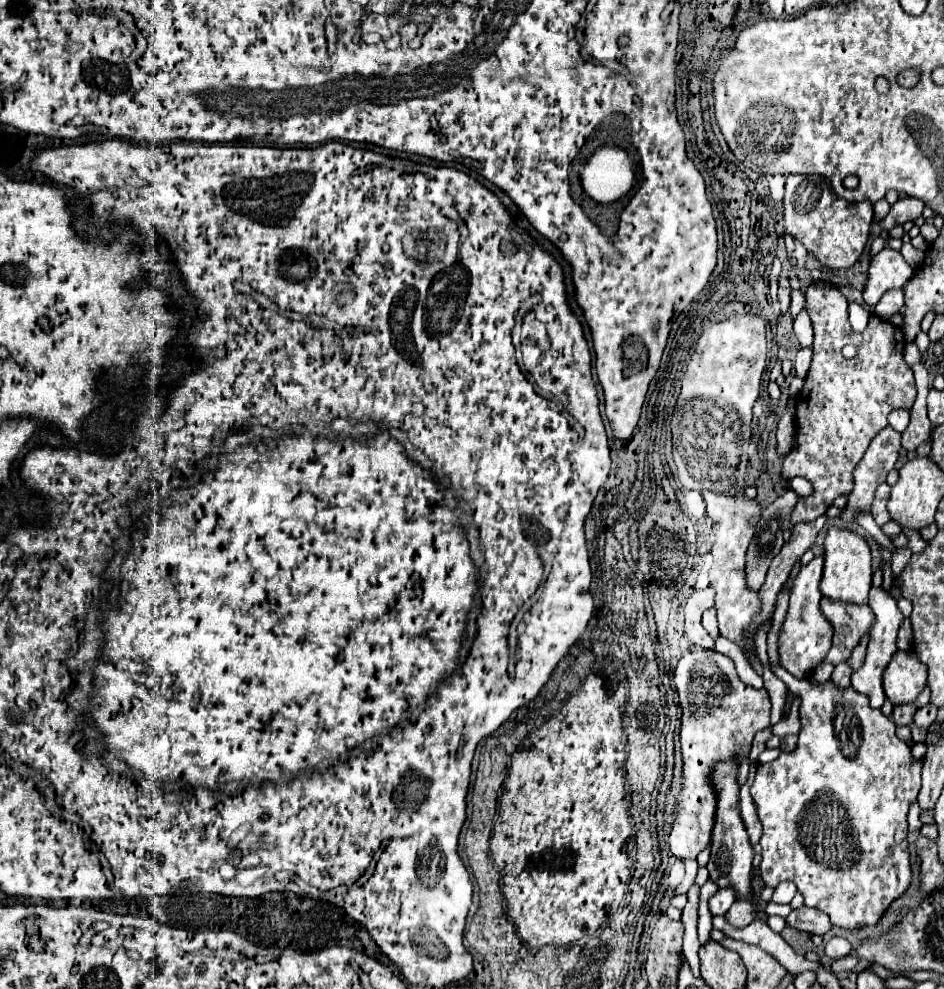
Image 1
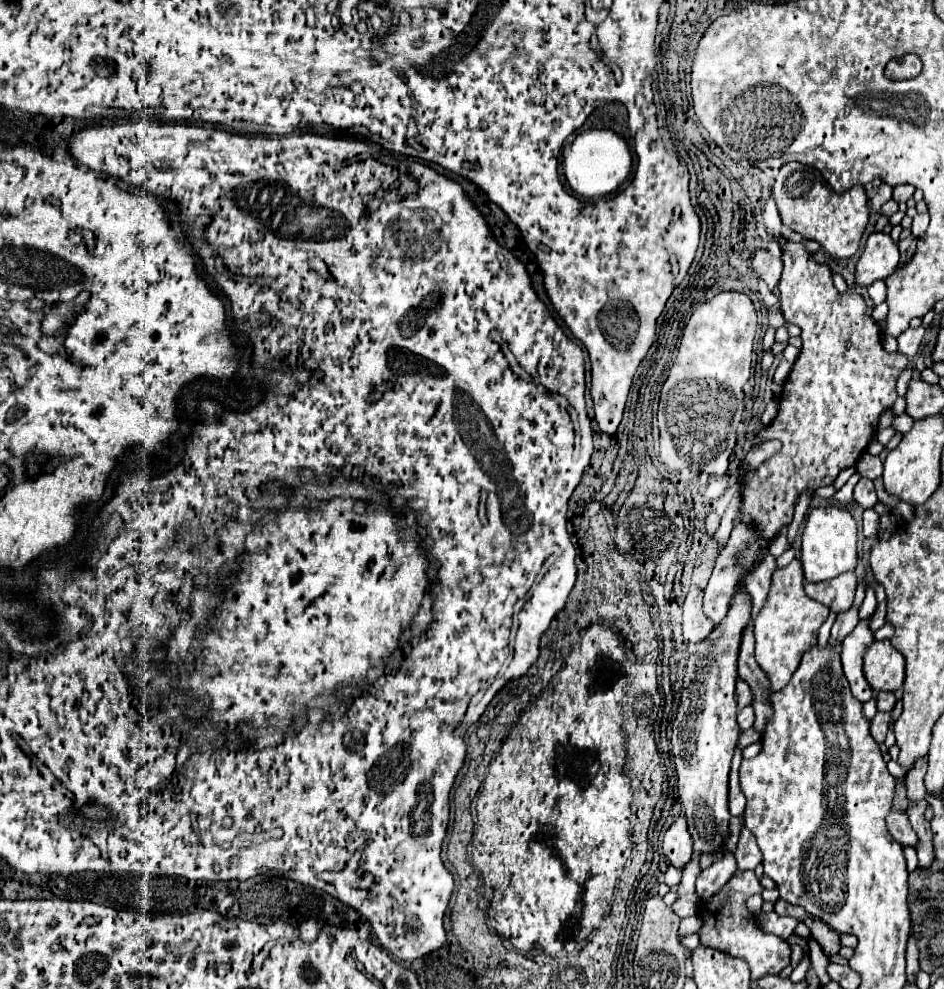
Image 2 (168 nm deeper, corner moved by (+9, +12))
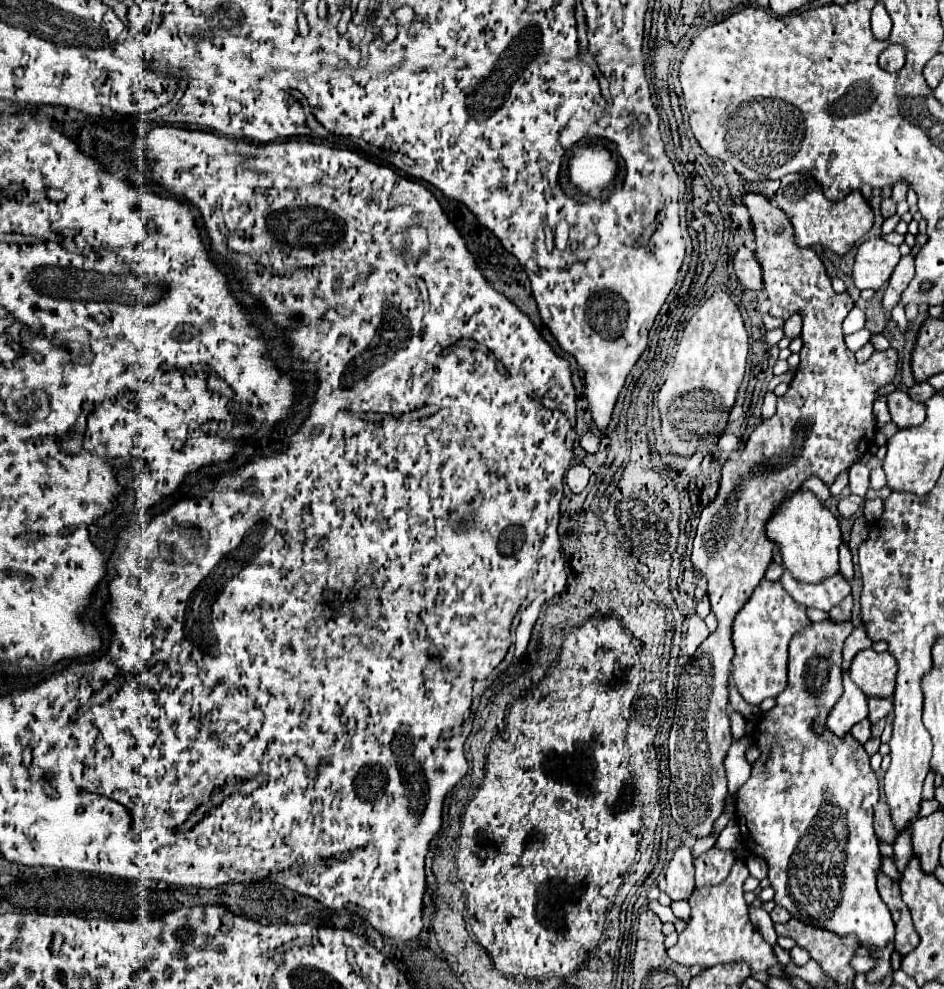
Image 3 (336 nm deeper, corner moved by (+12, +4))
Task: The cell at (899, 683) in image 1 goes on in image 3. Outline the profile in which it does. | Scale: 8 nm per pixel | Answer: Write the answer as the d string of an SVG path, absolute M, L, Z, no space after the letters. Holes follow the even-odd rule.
M874 649L860 651L850 665L852 681L868 697L892 697L896 679L896 661L890 653L876 653Z

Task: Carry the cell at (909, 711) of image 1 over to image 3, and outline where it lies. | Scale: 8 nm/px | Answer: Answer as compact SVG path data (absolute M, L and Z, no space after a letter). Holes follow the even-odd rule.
M870 699L868 705L870 705L870 715L868 715L868 719L870 719L872 723L884 719L884 717L892 711L890 699Z

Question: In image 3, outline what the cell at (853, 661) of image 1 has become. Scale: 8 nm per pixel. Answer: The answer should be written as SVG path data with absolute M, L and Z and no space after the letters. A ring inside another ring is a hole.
M843 542L839 549L839 561L840 561L840 573L847 580L851 580L854 577L854 565L852 562L852 554L848 546Z

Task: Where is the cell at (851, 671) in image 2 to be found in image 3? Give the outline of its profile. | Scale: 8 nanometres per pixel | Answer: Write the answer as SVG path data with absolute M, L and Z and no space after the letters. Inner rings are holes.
M848 673L842 675L842 685L844 685L844 693L828 715L830 729L840 737L846 735L852 729L852 725L856 725L858 721L868 717L868 699L854 685L854 681L850 679Z

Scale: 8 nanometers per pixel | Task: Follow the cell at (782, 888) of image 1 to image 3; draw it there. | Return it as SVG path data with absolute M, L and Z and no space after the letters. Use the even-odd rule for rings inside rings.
M736 861L724 883L720 883L716 887L694 889L692 897L688 899L688 903L692 907L690 923L688 923L686 931L680 933L678 943L668 949L670 959L674 959L680 965L700 965L706 969L714 967L714 965L744 961L750 965L752 973L762 973L762 971L768 971L770 967L778 965L774 949L764 941L748 917L748 903L744 901L744 881L748 877L750 877L748 867L742 861ZM708 893L716 895L714 901L700 907L696 913L696 903L702 899L702 895L708 895ZM738 895L742 901L738 901Z

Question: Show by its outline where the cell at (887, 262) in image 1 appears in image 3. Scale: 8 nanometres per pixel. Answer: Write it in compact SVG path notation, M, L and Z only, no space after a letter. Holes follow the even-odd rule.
M882 237L868 239L858 247L854 263L854 285L858 289L880 289L892 275L900 261L896 245L886 243Z

